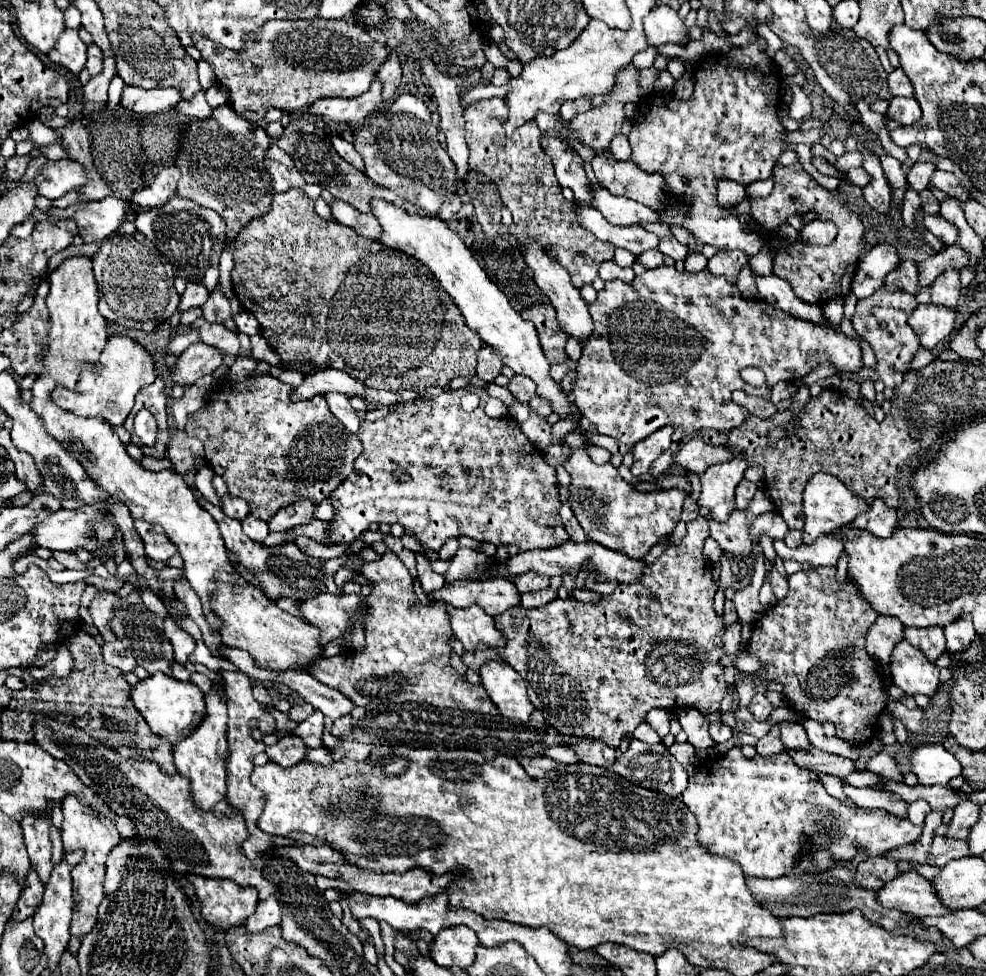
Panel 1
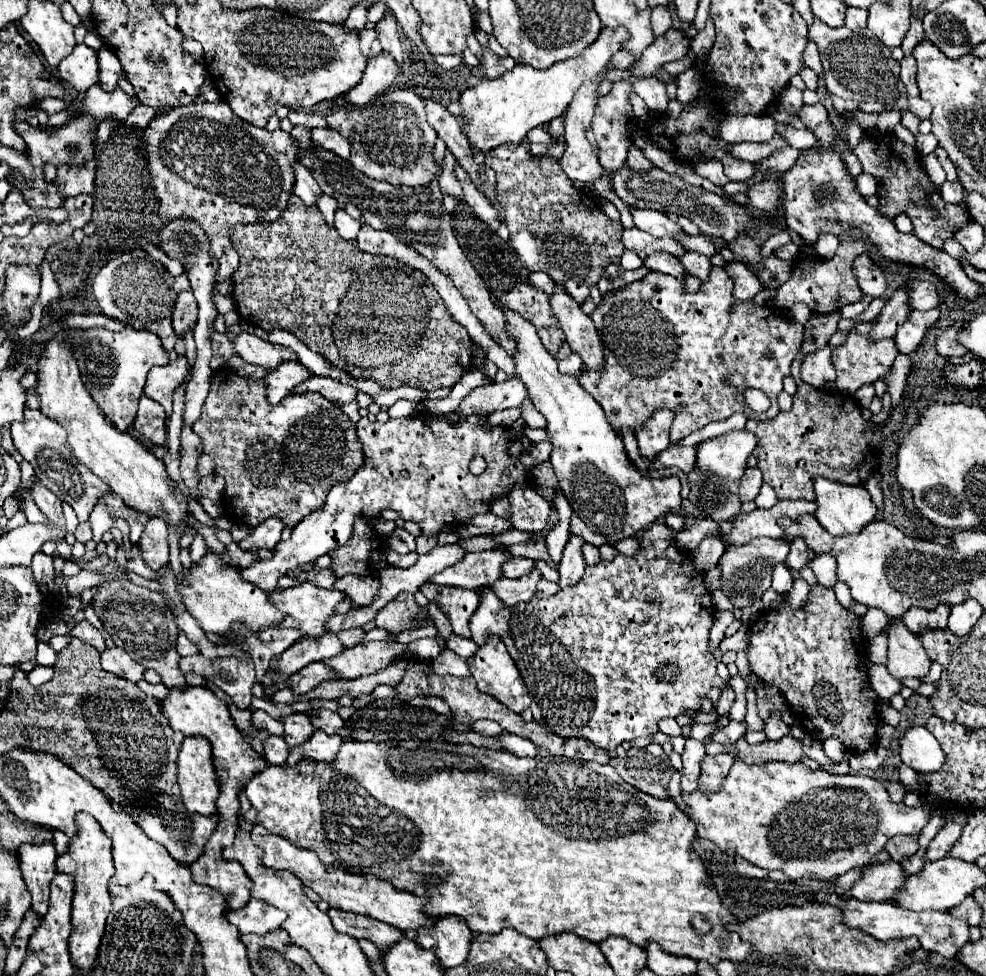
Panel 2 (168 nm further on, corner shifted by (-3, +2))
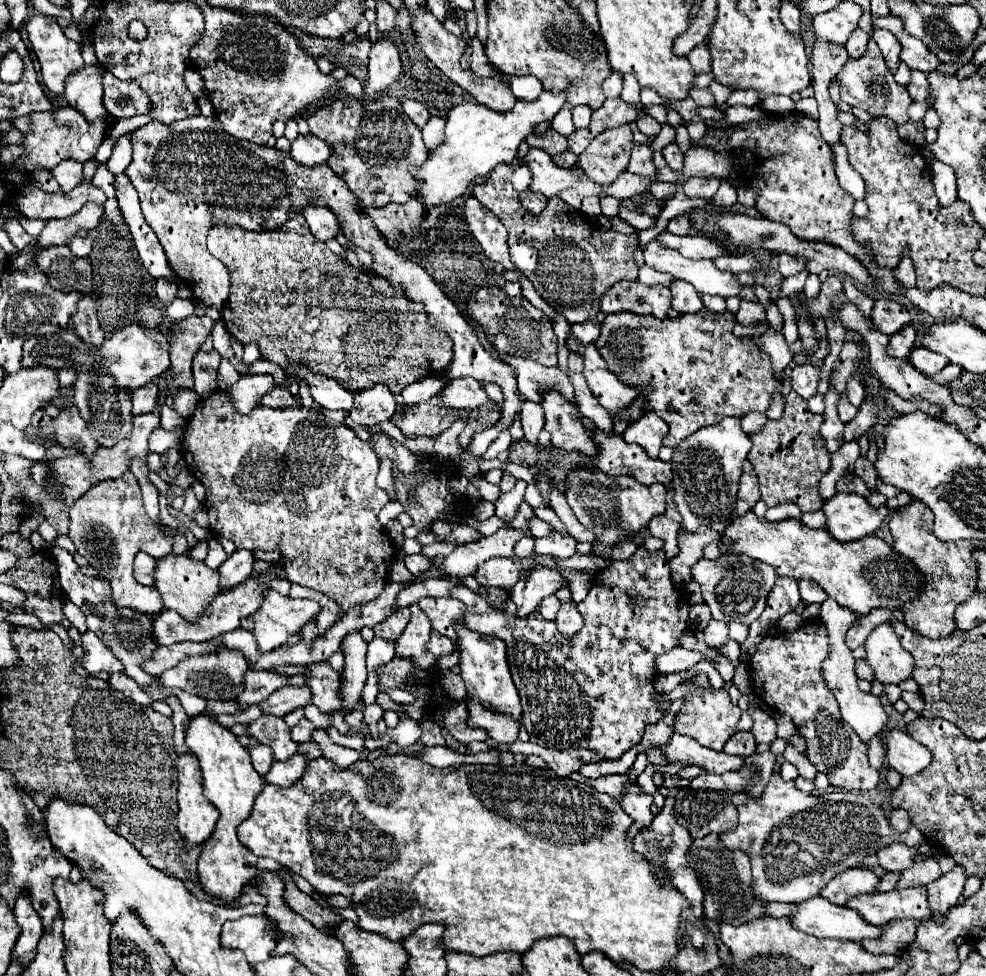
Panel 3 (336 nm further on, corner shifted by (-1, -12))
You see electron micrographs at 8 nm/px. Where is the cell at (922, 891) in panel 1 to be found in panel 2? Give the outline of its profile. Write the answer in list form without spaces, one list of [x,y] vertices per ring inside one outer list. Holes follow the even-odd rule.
[[[874,862],[864,866],[862,876],[854,882],[850,894],[864,902],[890,902],[898,894],[904,880],[906,874],[898,862]]]

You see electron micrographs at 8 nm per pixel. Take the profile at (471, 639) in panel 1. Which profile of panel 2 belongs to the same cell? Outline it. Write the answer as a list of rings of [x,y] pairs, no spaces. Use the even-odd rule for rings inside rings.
[[[430,582],[422,584],[422,594],[428,598],[428,602],[436,604],[450,620],[454,634],[462,638],[470,638],[470,616],[474,614],[474,608],[478,608],[478,594],[474,590],[464,588],[446,588],[446,586],[434,586]]]

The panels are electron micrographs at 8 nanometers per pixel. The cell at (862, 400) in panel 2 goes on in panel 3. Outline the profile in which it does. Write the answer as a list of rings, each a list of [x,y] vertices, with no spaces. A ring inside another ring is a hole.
[[[850,378],[850,380],[848,380],[846,394],[848,394],[850,404],[854,404],[856,408],[860,408],[862,402],[864,402],[864,384],[862,384],[858,378]]]

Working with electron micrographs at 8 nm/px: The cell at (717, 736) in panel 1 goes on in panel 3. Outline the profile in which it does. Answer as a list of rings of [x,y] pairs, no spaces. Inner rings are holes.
[[[734,732],[732,738],[724,744],[724,752],[732,756],[750,756],[756,750],[756,740],[752,732]]]

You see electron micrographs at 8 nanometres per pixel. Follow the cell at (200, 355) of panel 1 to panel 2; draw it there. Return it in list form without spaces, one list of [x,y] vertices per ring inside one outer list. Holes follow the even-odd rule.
[[[178,356],[174,362],[168,362],[166,366],[154,366],[148,372],[148,380],[144,386],[144,396],[164,406],[166,416],[172,414],[172,394],[178,384],[184,382],[190,366],[186,356]]]

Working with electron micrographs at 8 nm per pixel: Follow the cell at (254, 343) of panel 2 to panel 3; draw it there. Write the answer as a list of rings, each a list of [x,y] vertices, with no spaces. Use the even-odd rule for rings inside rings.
[[[290,364],[286,370],[288,376],[294,376],[296,380],[302,380],[310,386],[312,398],[326,410],[342,410],[348,412],[352,408],[352,398],[354,394],[344,390],[336,380],[320,376],[320,374],[312,374],[310,370],[306,370],[306,366],[298,366],[298,364]]]

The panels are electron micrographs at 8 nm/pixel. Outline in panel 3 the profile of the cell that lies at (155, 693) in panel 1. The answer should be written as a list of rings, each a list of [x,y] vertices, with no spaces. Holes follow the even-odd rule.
[[[198,714],[190,720],[190,726],[186,730],[186,746],[202,766],[204,796],[220,812],[216,830],[204,842],[202,854],[198,858],[200,886],[208,896],[220,898],[226,904],[234,904],[240,898],[246,882],[256,876],[256,860],[258,860],[246,846],[240,844],[236,836],[236,828],[248,818],[254,806],[254,798],[262,792],[266,782],[260,774],[256,774],[250,762],[250,754],[238,742],[238,738],[228,728],[212,720],[208,714]]]

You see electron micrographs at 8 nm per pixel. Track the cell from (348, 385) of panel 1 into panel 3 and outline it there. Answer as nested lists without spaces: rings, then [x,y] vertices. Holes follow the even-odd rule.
[[[254,374],[254,376],[240,376],[240,380],[230,386],[226,392],[236,402],[238,412],[250,414],[256,406],[260,406],[260,400],[268,390],[274,388],[274,378],[270,374]]]

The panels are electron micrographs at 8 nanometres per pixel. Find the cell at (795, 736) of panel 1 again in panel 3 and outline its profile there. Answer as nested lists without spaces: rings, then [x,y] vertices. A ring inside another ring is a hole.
[[[754,710],[750,712],[754,718],[754,728],[752,734],[756,738],[756,742],[774,742],[776,740],[776,722],[764,712],[764,710]]]

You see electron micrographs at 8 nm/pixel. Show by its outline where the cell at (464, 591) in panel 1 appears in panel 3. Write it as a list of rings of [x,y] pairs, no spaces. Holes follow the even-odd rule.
[[[538,566],[528,582],[526,582],[526,588],[524,588],[524,604],[518,608],[518,616],[524,618],[528,616],[530,612],[534,612],[534,608],[540,604],[540,600],[544,596],[550,596],[554,594],[560,586],[566,586],[566,580],[560,576],[560,572],[556,570],[550,570],[550,568],[542,568]]]

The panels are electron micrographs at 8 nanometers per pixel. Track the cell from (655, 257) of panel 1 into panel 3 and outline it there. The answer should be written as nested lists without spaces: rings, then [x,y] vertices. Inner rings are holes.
[[[672,280],[670,292],[672,292],[672,308],[676,312],[680,312],[680,314],[684,314],[684,312],[698,312],[702,308],[700,294],[688,282]]]

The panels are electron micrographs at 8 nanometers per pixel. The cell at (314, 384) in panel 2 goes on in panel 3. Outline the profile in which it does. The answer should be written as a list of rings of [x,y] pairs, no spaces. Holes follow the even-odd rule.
[[[274,388],[262,398],[262,406],[270,408],[298,408],[300,396],[292,396],[286,388]]]

